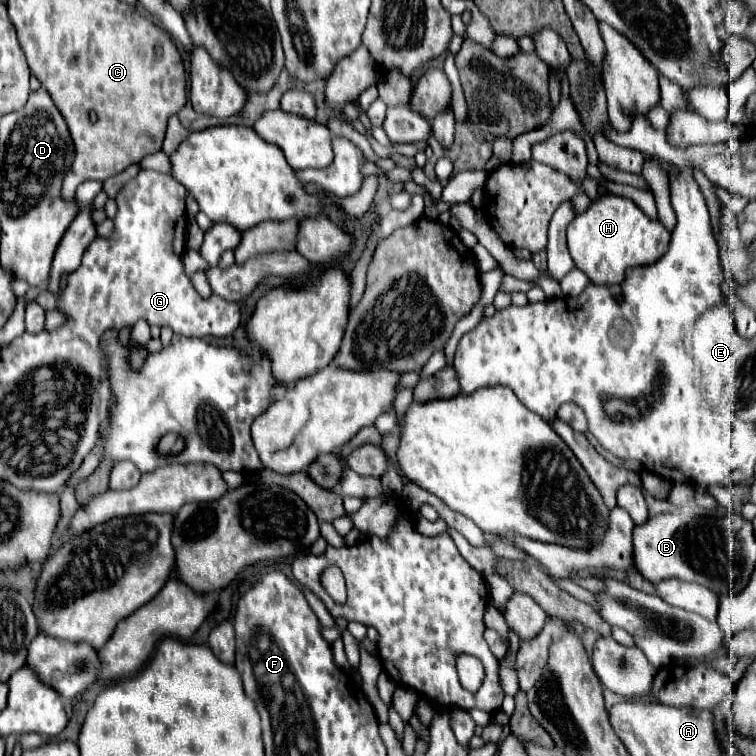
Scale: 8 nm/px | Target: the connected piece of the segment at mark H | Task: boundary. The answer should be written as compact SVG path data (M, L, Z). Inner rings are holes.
M602 195L566 229L568 251L574 265L586 273L594 285L620 285L626 271L656 263L668 249L670 233L658 221L650 221L642 209L628 197Z

